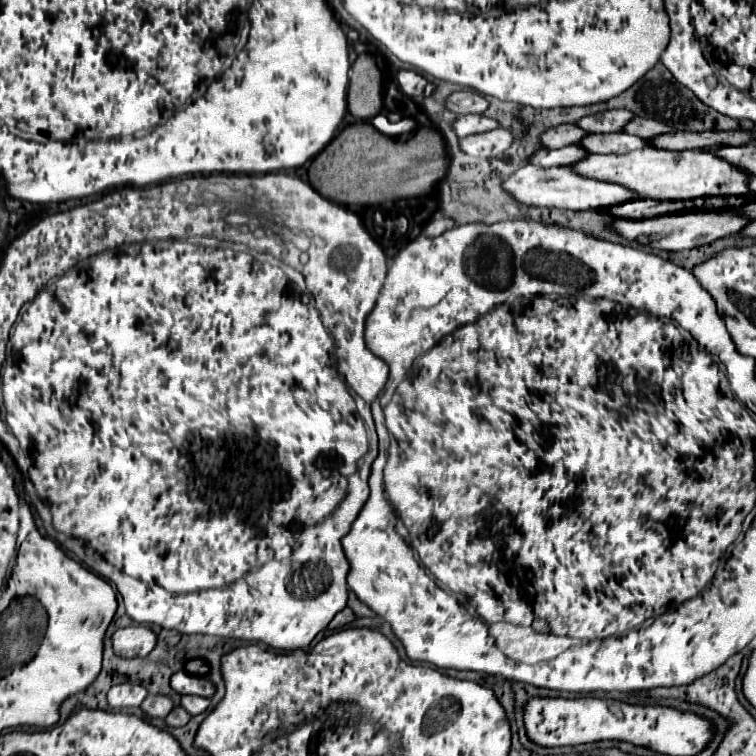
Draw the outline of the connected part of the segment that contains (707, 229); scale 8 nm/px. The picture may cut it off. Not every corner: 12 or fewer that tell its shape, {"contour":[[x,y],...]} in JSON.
{"contour":[[733,212],[615,220],[625,240],[675,252],[739,232]]}

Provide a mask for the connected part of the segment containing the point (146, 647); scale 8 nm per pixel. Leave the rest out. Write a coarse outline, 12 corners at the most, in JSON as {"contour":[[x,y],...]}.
{"contour":[[149,626],[121,628],[113,650],[121,658],[147,656],[157,644]]}

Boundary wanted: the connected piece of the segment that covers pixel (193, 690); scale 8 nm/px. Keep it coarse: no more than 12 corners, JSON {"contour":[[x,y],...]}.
{"contour":[[185,670],[171,676],[177,694],[209,698],[215,686]]}

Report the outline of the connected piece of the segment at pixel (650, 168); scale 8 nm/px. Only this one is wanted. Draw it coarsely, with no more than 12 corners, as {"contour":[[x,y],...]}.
{"contour":[[703,150],[587,154],[583,178],[637,198],[747,196],[743,170]]}

